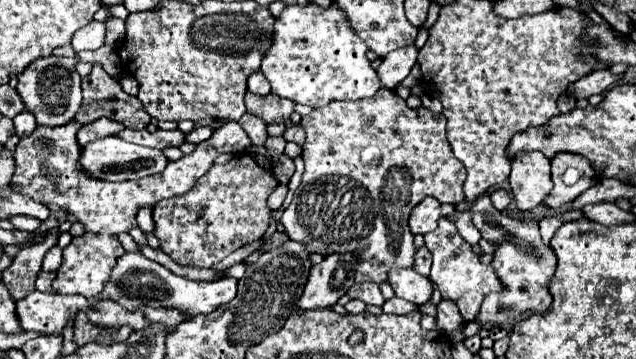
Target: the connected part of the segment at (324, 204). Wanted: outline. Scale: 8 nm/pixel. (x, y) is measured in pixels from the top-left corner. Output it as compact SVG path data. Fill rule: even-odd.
M381 88L375 96L365 100L333 102L303 116L301 126L307 136L303 144L305 172L299 190L281 216L287 236L301 242L307 252L319 252L323 256L333 252L359 254L361 264L355 272L355 282L371 280L381 284L387 280L391 268L411 268L417 248L407 218L413 206L427 196L449 204L459 204L465 198L465 166L453 156L445 124L443 114L435 114L425 106L409 108L405 100L389 88Z

